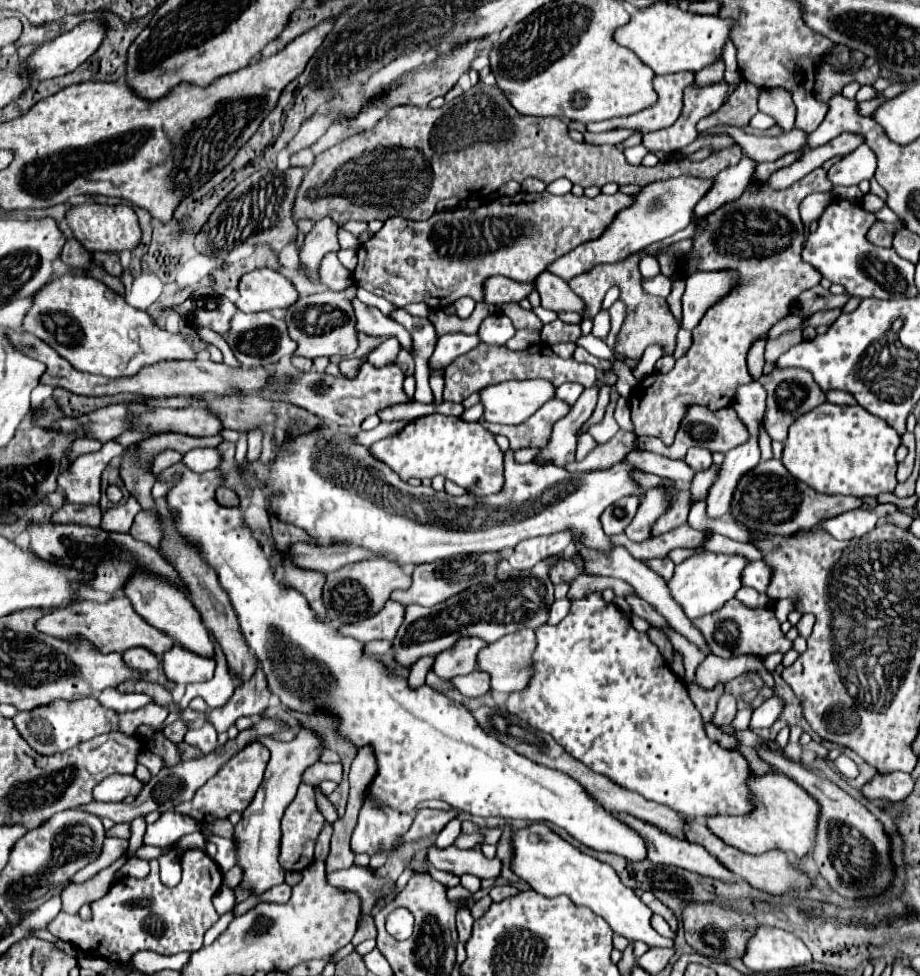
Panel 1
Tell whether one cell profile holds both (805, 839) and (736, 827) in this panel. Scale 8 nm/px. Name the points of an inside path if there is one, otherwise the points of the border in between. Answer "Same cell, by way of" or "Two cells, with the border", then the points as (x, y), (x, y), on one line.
Same cell, by way of (769, 837)

